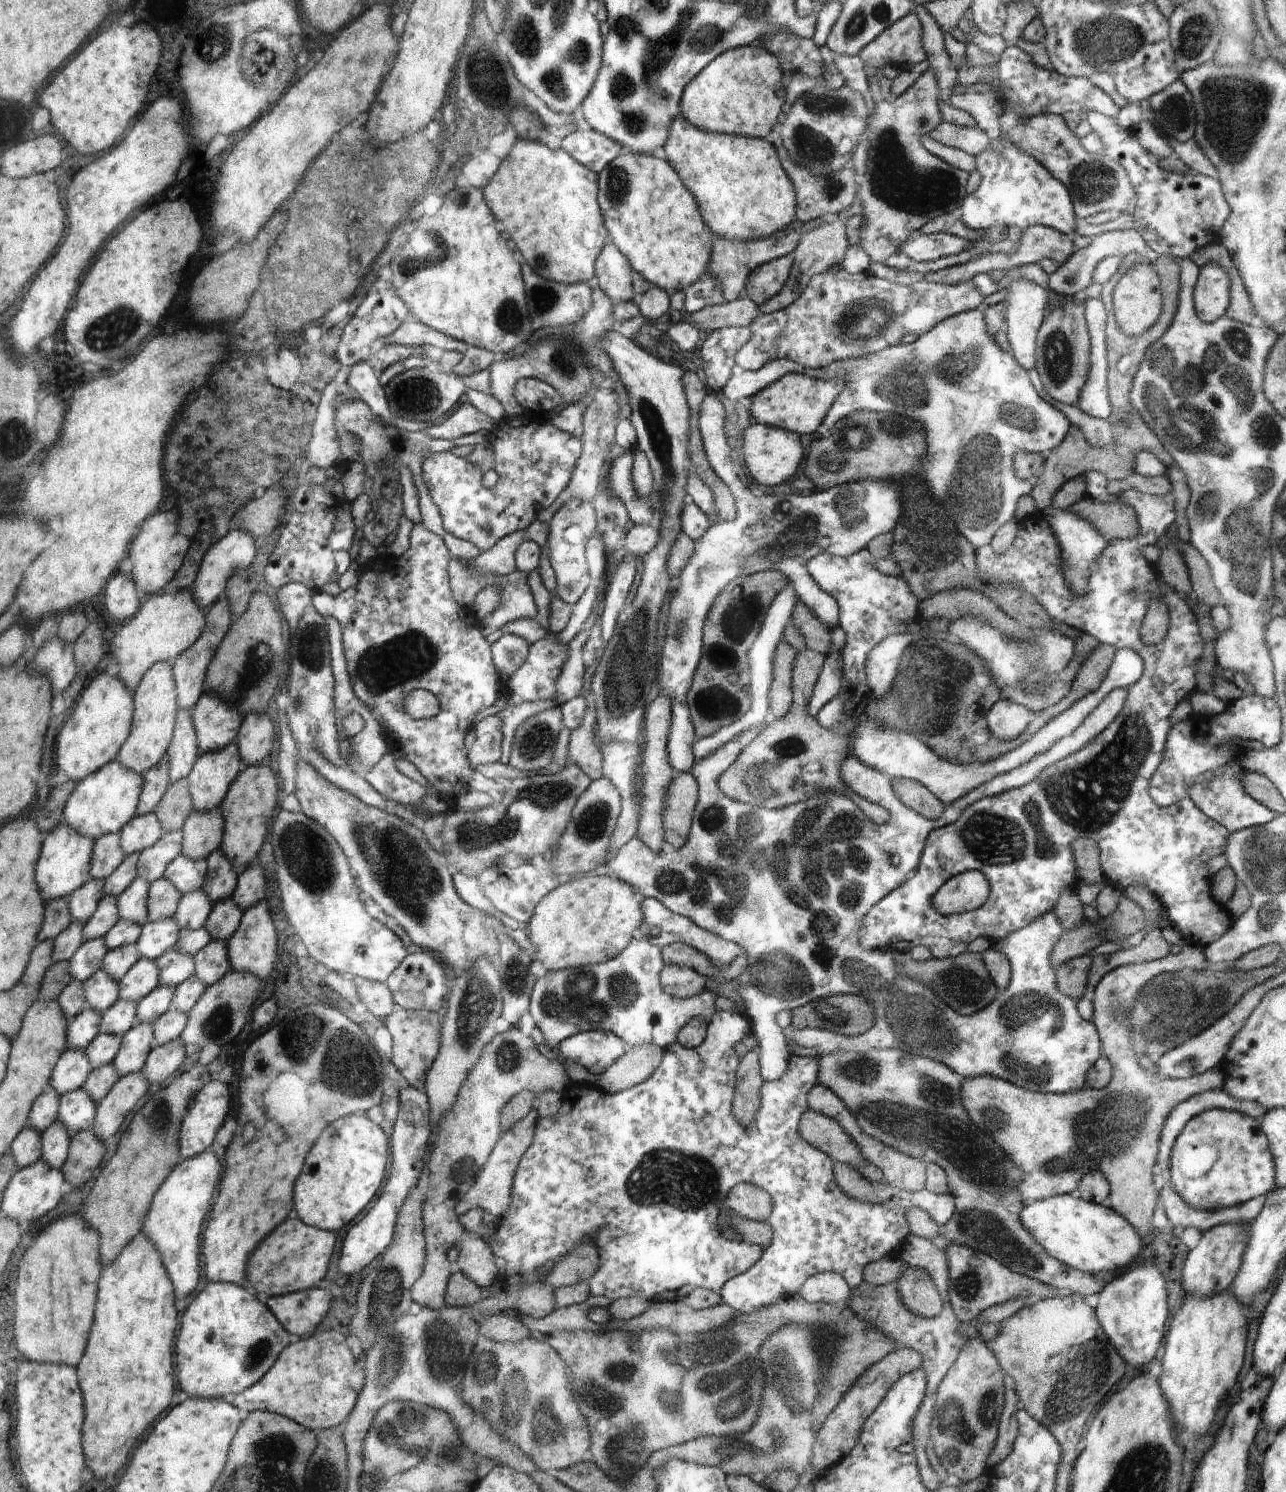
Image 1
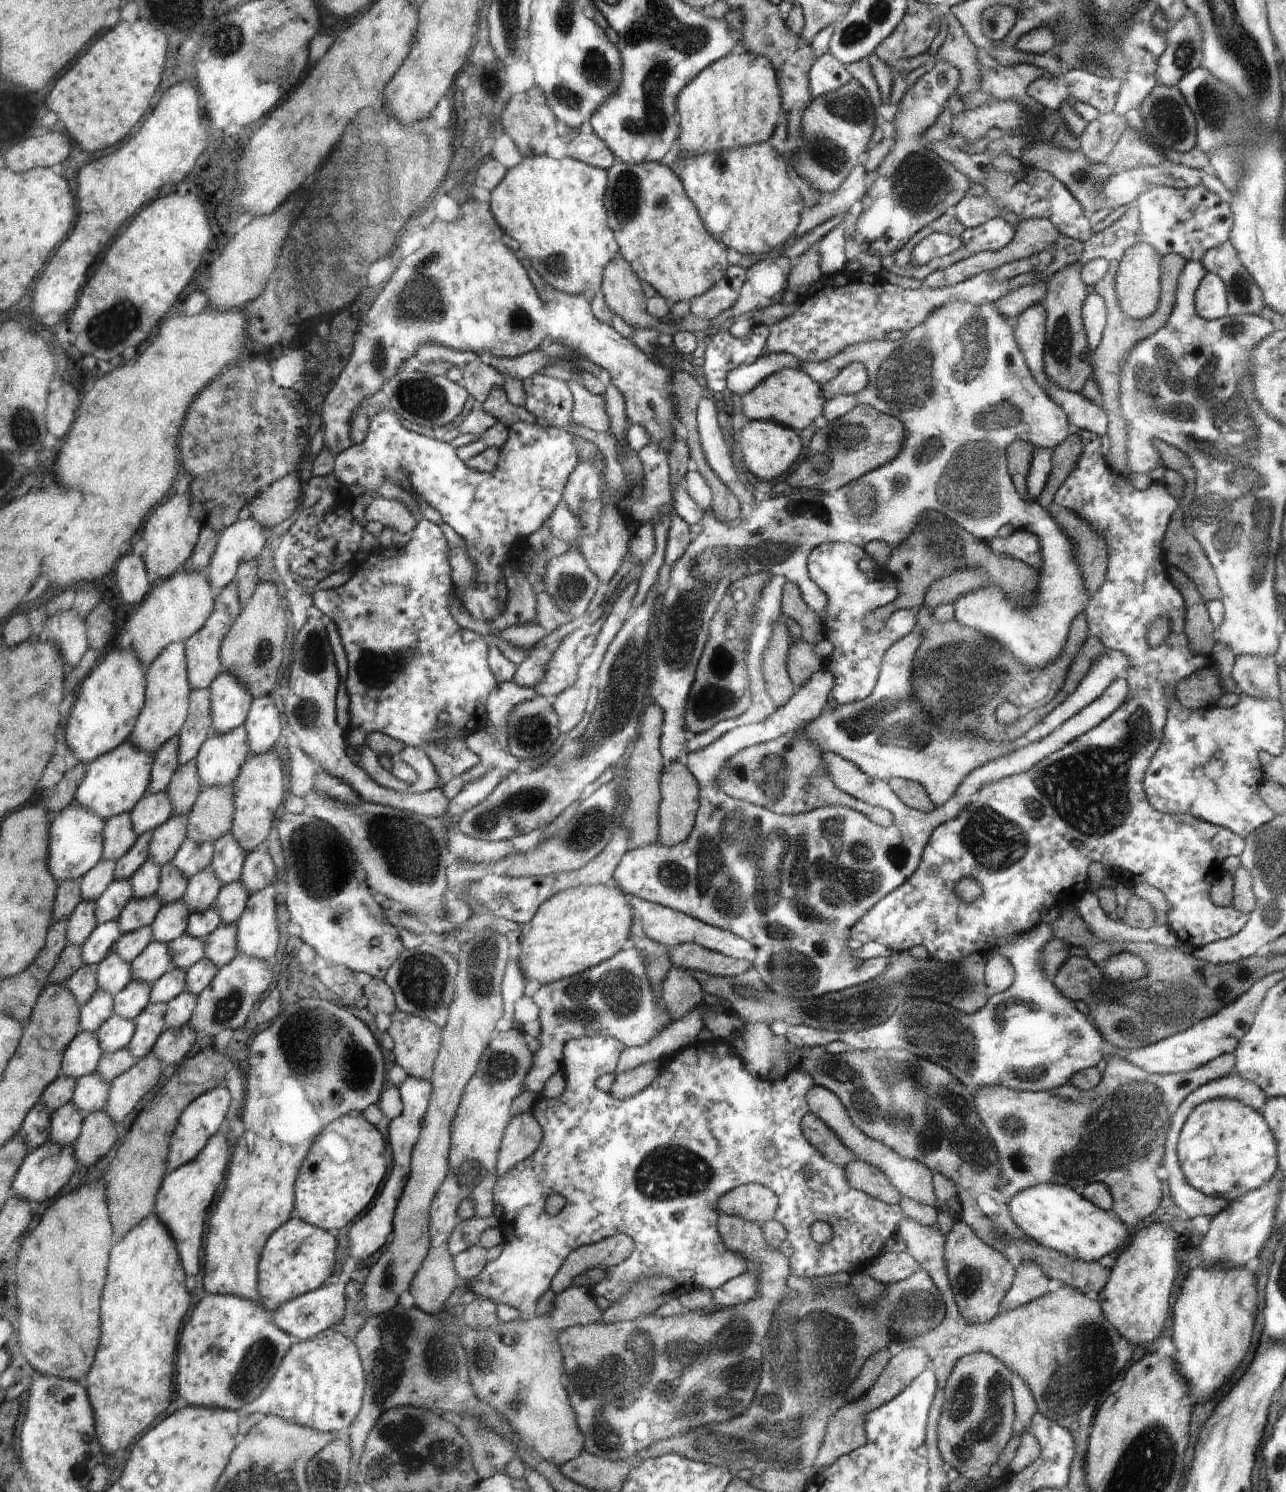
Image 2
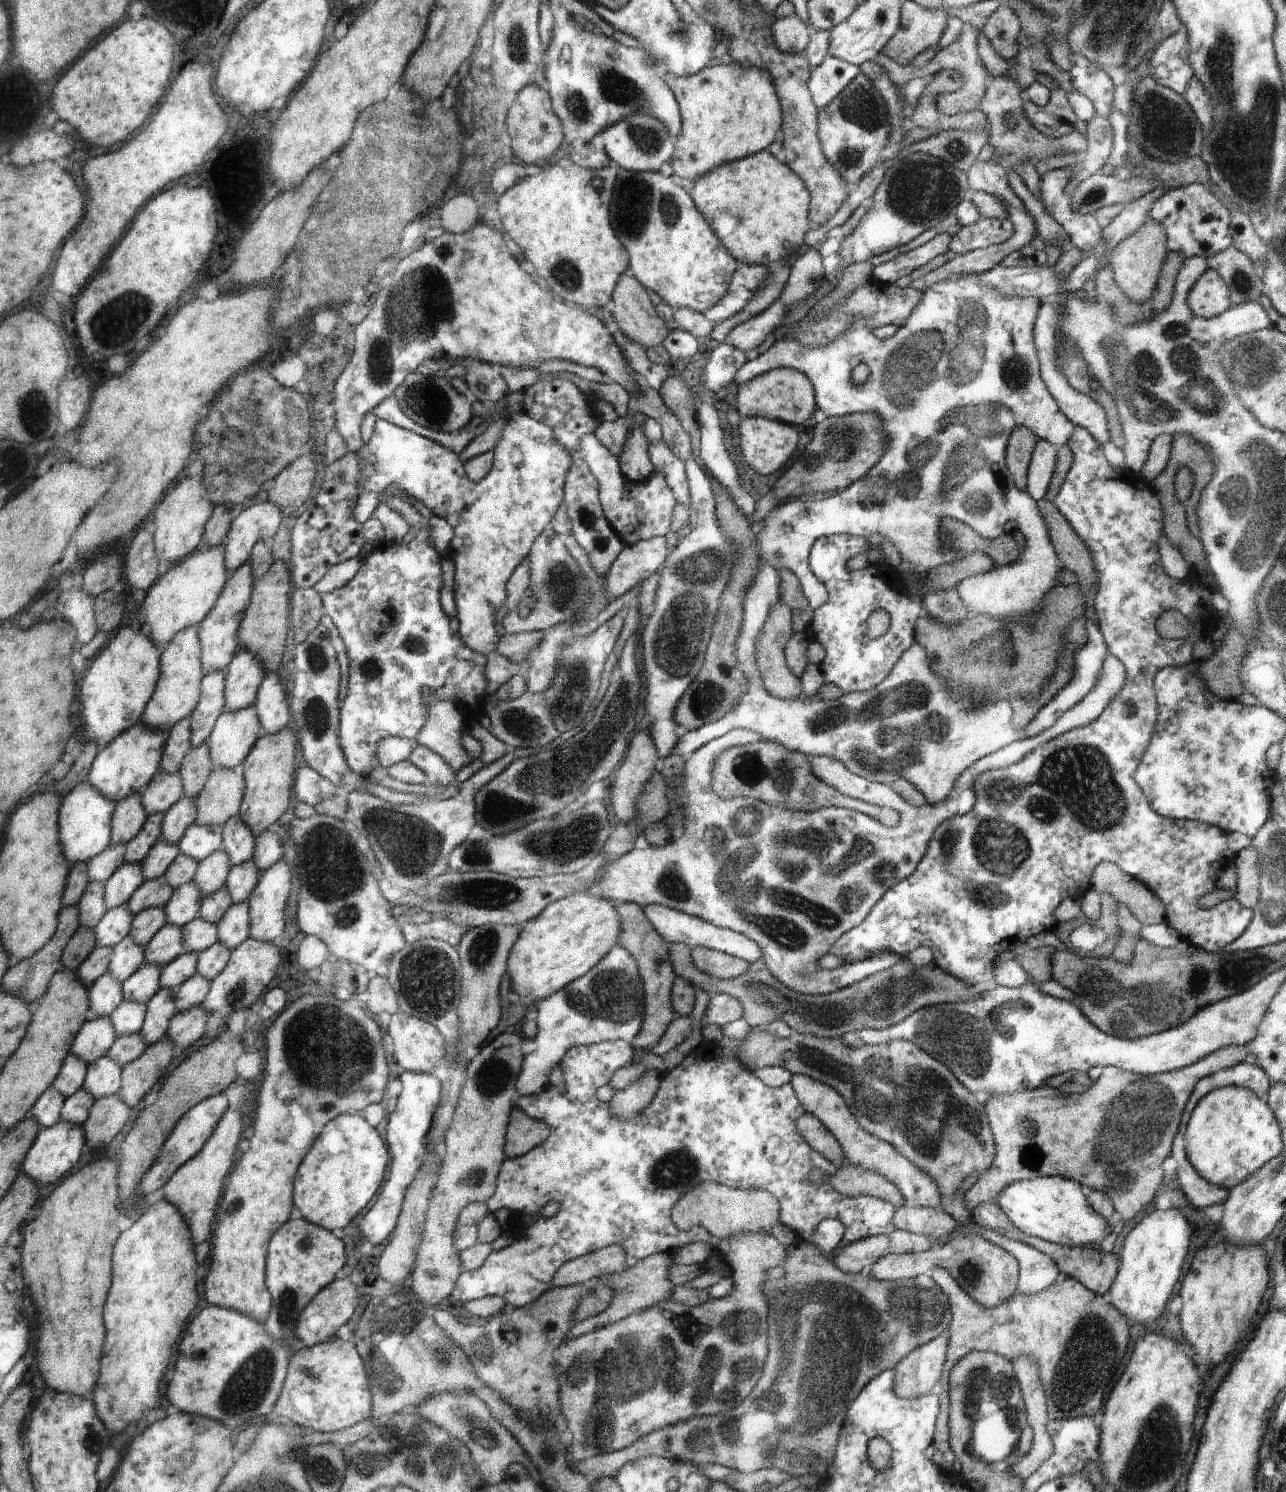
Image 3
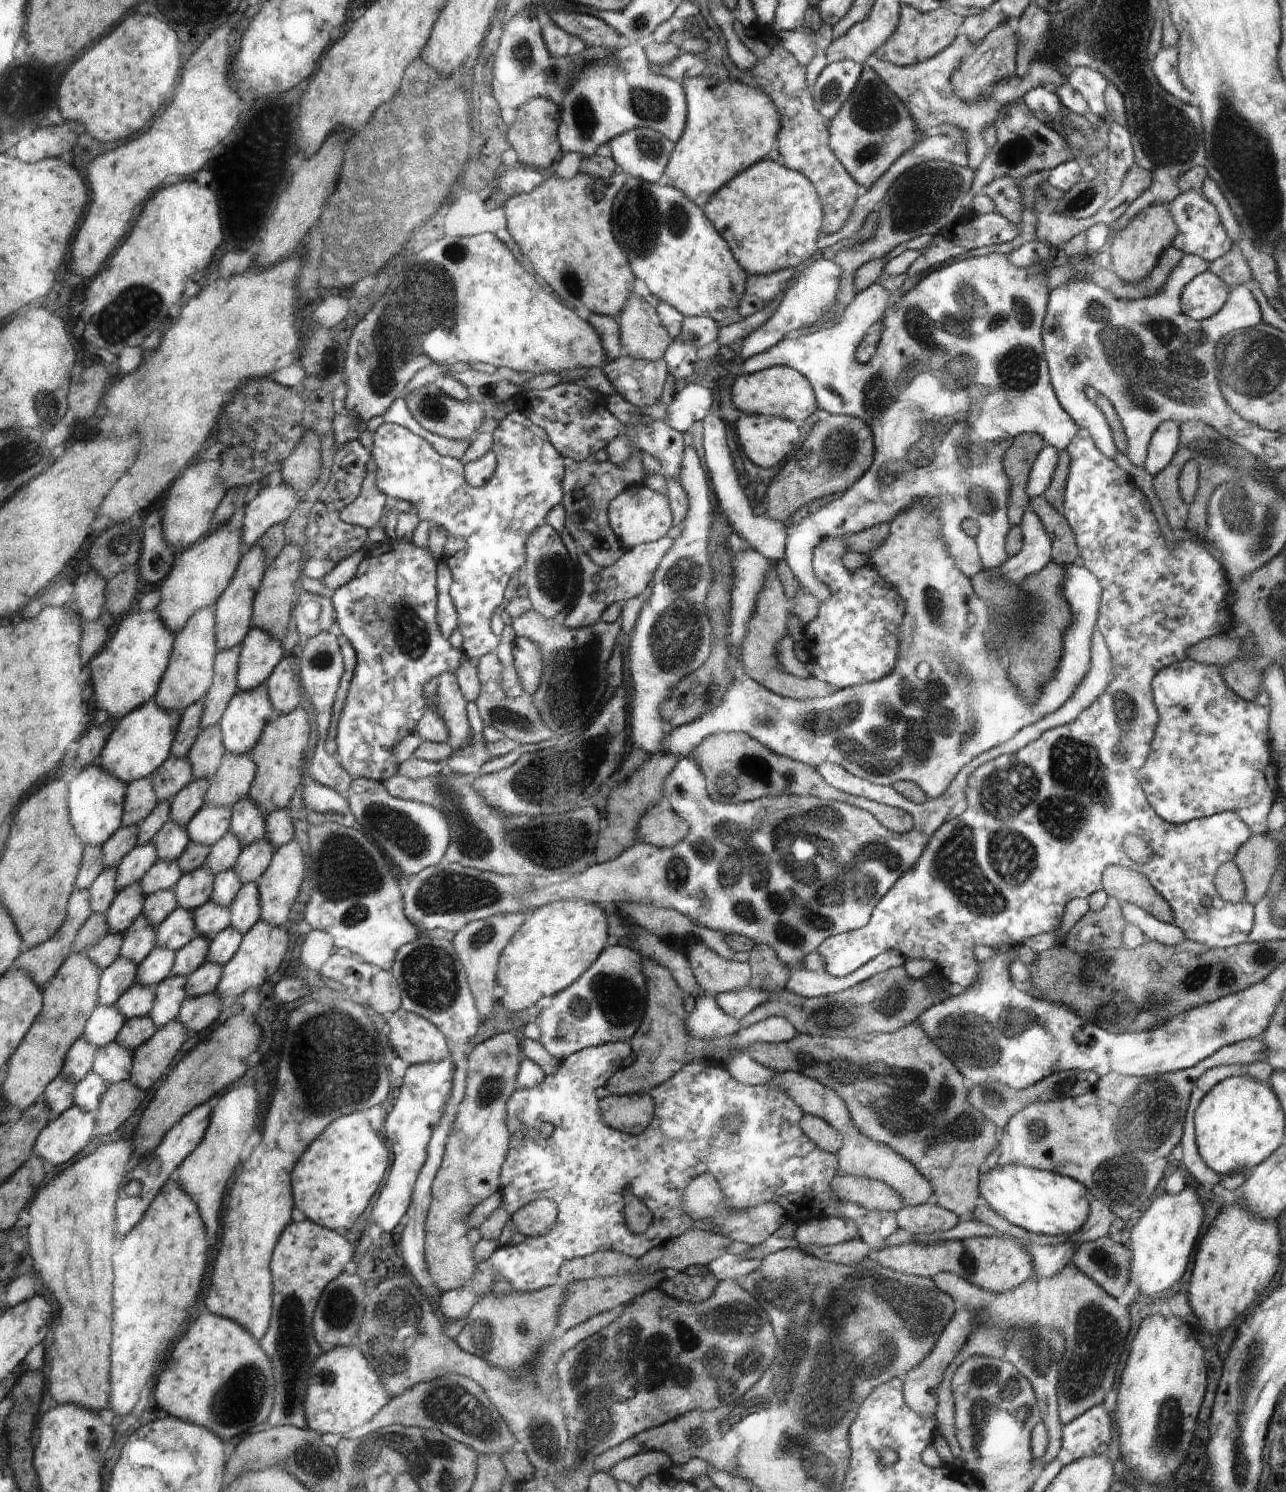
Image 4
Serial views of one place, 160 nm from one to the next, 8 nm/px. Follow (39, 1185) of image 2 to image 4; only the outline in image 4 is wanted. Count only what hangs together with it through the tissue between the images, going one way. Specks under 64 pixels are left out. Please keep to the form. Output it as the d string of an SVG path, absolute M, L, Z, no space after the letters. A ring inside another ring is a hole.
M77 1105L57 1116L42 1132L35 1147L35 1155L56 1164L72 1162L90 1142L94 1124L97 1124L94 1122L95 1117Z

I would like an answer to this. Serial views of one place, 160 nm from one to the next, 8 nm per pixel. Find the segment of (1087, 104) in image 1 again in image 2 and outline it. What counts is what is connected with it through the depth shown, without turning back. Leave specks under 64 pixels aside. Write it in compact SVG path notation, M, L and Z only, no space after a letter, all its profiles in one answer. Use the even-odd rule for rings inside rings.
M1072 69L1067 75L1058 78L1044 76L1030 82L1027 94L1039 104L1042 104L1049 112L1056 112L1061 108L1061 104L1074 94L1077 101L1088 104L1098 110L1098 113L1110 113L1115 110L1117 104L1117 93L1120 88L1121 78L1107 79L1099 78L1090 74L1086 69Z

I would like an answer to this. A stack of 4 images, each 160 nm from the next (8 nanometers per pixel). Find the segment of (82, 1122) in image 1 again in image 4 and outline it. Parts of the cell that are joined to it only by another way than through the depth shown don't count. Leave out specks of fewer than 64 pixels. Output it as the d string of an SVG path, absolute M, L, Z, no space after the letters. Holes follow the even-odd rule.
M117 1040L102 1046L95 1053L93 1072L101 1075L107 1084L132 1078L134 1051Z

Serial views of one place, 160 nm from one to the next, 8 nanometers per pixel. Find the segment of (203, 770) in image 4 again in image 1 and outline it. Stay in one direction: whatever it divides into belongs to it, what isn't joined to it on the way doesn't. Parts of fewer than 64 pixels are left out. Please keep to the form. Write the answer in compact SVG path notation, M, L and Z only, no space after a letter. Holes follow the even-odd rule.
M187 777L170 783L166 794L160 800L155 814L164 833L181 830L193 811L189 787Z

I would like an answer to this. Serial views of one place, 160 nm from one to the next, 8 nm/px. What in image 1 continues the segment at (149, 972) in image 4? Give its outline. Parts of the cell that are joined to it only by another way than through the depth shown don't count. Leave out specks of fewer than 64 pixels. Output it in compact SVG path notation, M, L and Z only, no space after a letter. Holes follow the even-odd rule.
M118 1000L114 1006L102 1012L99 1034L118 1034L122 1036L130 1030L137 1021L136 1002L124 1002Z

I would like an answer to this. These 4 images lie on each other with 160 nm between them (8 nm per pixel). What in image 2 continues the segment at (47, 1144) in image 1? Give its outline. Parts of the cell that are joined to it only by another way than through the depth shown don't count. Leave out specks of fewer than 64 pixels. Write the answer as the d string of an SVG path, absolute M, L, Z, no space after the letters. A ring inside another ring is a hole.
M74 1102L60 1108L53 1114L51 1141L64 1148L75 1147L82 1135L85 1116Z

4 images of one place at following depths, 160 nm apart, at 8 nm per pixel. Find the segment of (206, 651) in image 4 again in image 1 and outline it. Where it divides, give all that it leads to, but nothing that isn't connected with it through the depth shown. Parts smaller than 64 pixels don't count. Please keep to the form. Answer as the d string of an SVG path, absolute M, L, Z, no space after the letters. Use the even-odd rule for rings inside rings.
M160 662L154 665L134 690L133 699L136 703L136 713L133 715L132 733L125 745L121 747L117 761L128 770L144 775L152 766L156 766L162 758L167 756L170 740L172 740L178 711L173 664Z

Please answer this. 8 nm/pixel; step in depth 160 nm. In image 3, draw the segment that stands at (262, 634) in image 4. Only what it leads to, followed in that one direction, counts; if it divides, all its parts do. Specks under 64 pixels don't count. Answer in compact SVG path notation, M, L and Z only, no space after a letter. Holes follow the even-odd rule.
M240 647L226 668L226 710L237 711L254 705L259 686L266 676L260 658Z

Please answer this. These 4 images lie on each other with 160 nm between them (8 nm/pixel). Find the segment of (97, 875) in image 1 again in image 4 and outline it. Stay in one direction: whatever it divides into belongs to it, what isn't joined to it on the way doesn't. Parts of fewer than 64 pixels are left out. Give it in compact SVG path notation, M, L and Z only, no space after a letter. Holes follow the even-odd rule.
M148 778L134 781L128 785L125 798L124 825L136 826L144 821L157 806L157 796Z

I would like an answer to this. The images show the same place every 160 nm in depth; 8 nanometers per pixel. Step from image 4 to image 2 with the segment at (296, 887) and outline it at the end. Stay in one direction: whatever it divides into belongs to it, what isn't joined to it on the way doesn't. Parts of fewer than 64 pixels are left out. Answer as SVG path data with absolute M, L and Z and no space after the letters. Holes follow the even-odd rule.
M274 886L249 895L249 899L237 920L236 948L238 954L270 960L278 948L278 924L276 924L276 892Z

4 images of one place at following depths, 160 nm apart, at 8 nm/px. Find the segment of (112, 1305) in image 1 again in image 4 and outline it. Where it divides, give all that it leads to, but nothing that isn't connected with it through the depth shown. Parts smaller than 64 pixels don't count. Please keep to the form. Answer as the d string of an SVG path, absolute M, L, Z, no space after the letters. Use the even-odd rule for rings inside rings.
M173 1178L150 1206L146 1222L142 1222L134 1234L128 1234L120 1242L118 1254L114 1254L114 1270L118 1270L118 1282L114 1282L114 1370L110 1370L110 1374L114 1374L114 1390L110 1390L110 1408L114 1412L128 1414L134 1408L144 1384L152 1376L156 1356L164 1346L174 1342L176 1332L182 1330L200 1290L206 1250L206 1226L198 1206Z

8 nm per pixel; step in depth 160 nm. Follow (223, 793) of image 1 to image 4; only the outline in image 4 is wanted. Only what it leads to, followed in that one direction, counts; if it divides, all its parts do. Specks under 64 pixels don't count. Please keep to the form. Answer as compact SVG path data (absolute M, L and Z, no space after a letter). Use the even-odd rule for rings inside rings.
M258 686L254 690L238 691L232 696L226 711L223 713L222 719L219 721L220 734L222 734L222 744L226 752L232 754L244 754L253 750L254 746L260 741L261 735L265 731L265 727L270 721L276 720L279 716L274 710L269 691L266 686Z

